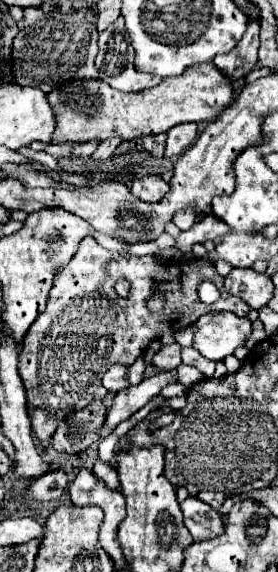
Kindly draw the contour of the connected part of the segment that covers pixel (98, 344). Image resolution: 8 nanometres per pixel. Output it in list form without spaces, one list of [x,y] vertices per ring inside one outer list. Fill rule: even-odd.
[[[84,237],[72,261],[56,275],[46,311],[32,323],[22,341],[18,373],[26,389],[32,431],[40,445],[50,445],[62,419],[106,397],[108,391],[102,387],[100,379],[112,365],[130,367],[136,357],[146,351],[150,341],[160,339],[168,329],[184,329],[206,311],[232,311],[238,317],[246,317],[250,311],[246,303],[224,289],[224,277],[216,273],[210,259],[180,257],[158,267],[154,255],[137,257],[112,253],[94,237]],[[120,279],[130,283],[130,295],[126,299],[118,297],[114,291]],[[202,281],[214,283],[222,293],[216,303],[204,305],[198,299],[196,289]],[[156,289],[166,295],[166,311],[154,315],[146,307],[146,299],[150,299]]]

